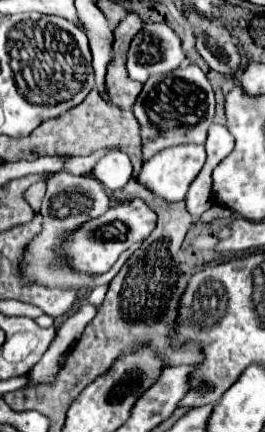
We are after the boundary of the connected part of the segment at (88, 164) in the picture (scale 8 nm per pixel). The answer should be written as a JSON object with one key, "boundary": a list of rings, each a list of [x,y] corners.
{"boundary":[[[118,147],[104,149],[104,151],[96,151],[96,153],[92,153],[92,155],[88,155],[88,157],[72,157],[72,159],[66,163],[64,169],[66,169],[68,173],[74,173],[74,175],[92,173],[92,169],[96,167],[96,163],[98,163],[104,155],[108,155],[108,153],[112,153],[112,151],[118,151]]]}

